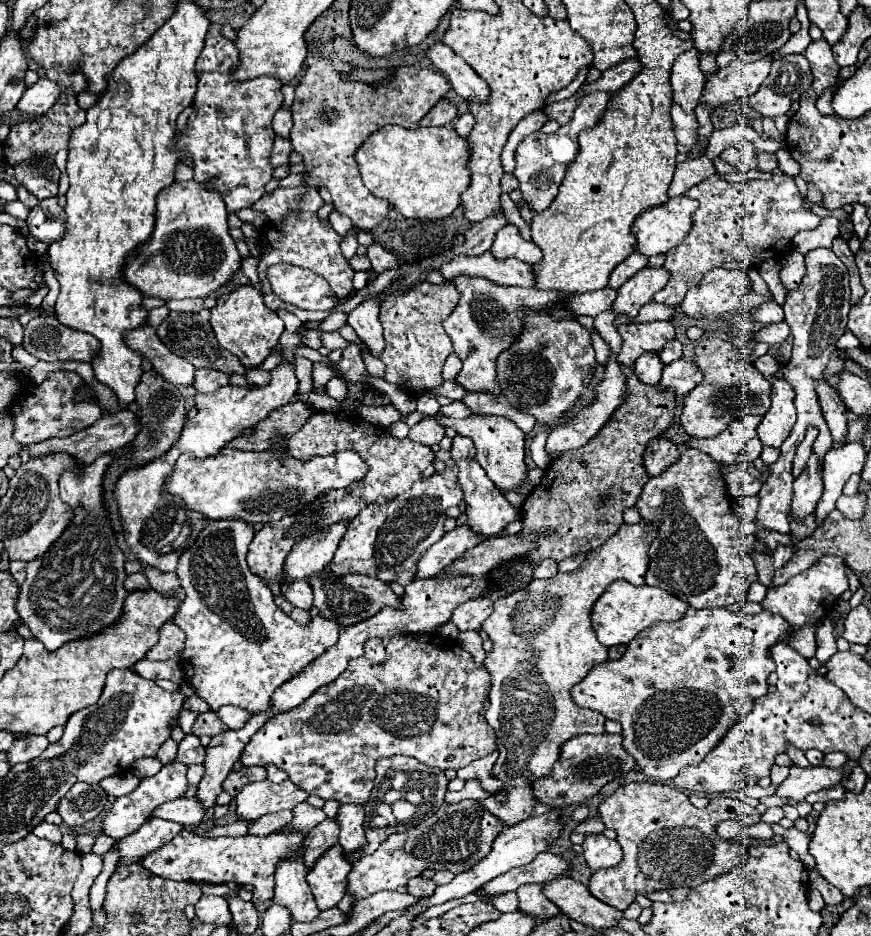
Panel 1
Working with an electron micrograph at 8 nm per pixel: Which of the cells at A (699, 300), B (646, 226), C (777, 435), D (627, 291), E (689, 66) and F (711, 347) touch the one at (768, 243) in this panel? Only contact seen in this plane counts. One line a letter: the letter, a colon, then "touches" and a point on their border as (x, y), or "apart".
A: touches (699, 282)
B: touches (690, 221)
C: apart
D: touches (665, 283)
E: apart
F: apart

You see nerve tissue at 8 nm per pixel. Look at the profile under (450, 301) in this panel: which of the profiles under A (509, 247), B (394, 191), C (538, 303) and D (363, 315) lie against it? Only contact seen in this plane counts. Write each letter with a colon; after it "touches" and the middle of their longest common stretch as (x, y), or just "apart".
A: apart
B: apart
C: touches (449, 315)
D: touches (382, 329)

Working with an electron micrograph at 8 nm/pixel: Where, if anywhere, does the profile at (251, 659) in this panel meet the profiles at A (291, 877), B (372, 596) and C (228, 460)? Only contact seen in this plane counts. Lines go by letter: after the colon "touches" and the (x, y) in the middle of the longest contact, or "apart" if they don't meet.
A: apart
B: touches (330, 619)
C: touches (233, 518)

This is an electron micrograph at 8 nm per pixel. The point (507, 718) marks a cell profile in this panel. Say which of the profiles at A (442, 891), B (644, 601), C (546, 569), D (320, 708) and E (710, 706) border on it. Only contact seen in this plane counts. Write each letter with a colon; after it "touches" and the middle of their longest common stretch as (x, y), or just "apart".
A: touches (518, 822)
B: touches (598, 598)
C: touches (546, 578)
D: touches (494, 732)
E: touches (585, 707)

